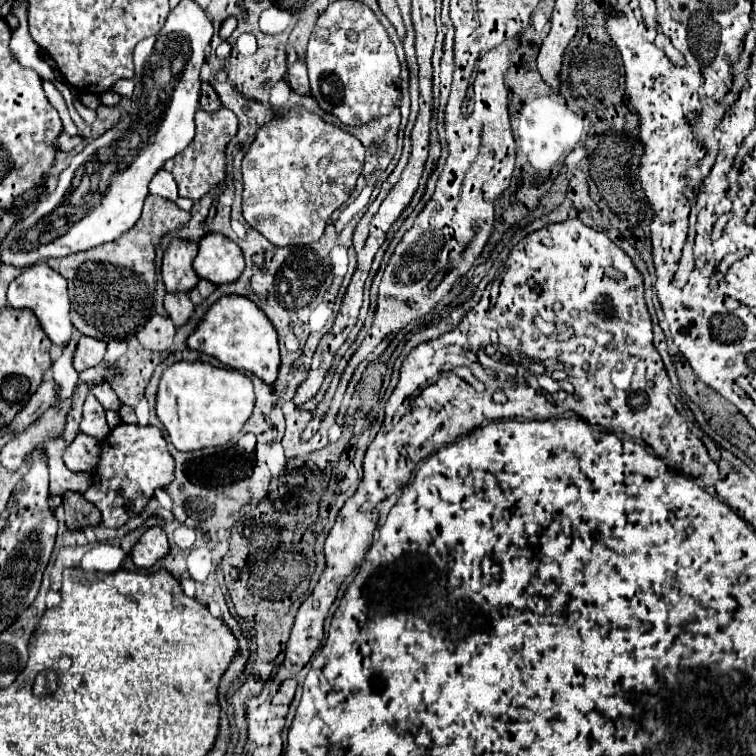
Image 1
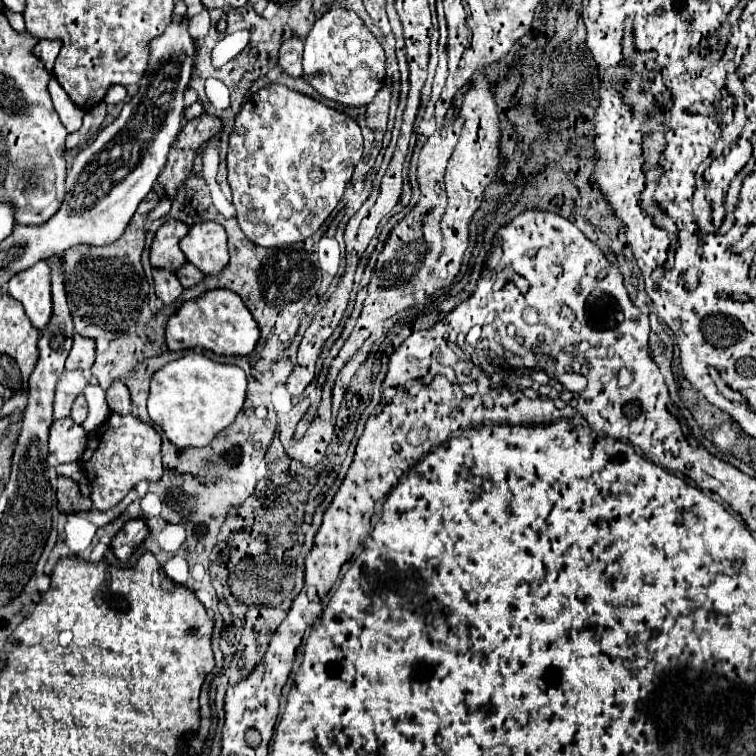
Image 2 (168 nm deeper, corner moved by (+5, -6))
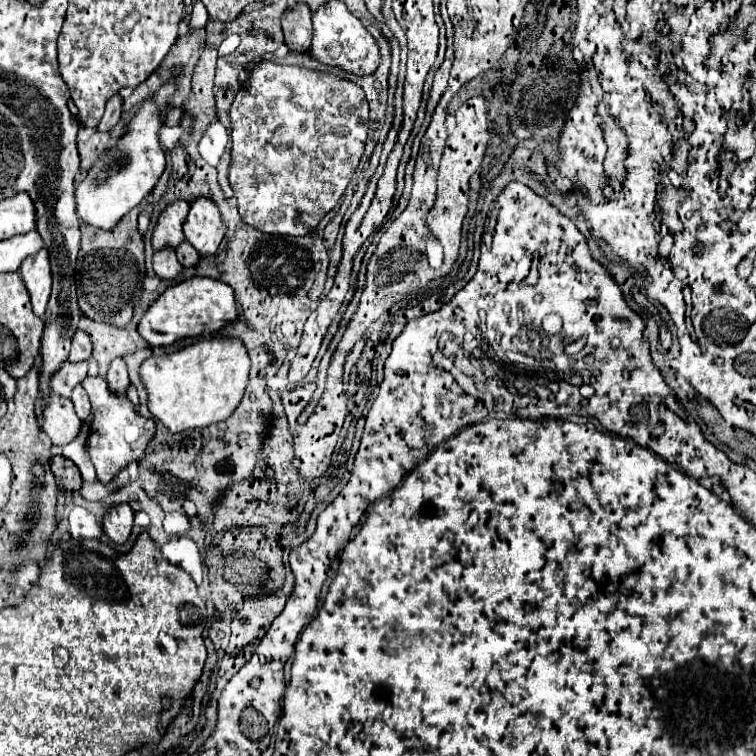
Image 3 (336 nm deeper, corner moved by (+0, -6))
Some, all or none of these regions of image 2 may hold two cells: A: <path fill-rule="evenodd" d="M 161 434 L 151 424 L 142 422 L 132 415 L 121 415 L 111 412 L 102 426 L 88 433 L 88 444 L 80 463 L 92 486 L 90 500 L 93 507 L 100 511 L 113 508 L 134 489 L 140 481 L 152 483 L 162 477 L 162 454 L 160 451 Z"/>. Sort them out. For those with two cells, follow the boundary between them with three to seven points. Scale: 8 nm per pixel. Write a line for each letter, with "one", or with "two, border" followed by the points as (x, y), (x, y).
A: one

